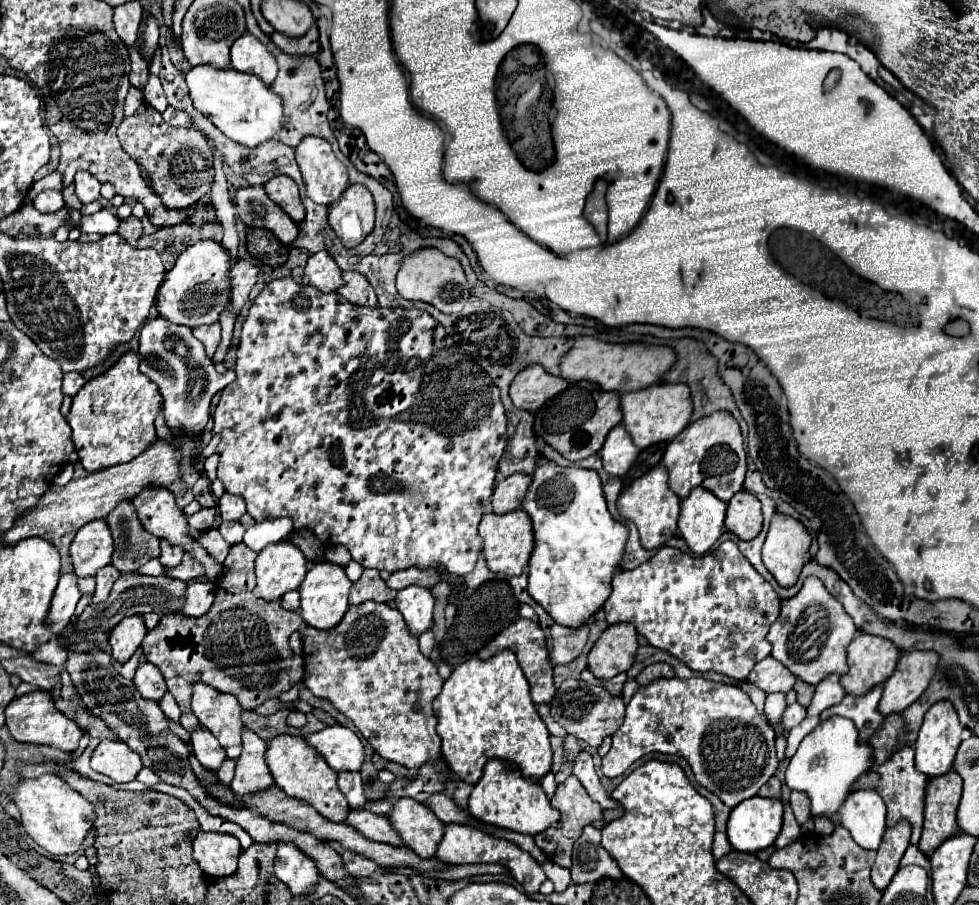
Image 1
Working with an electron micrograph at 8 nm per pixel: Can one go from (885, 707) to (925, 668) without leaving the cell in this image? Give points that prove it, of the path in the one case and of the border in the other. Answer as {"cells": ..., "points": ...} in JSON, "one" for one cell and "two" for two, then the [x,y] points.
{"cells":"one","points":[[925,669]]}

